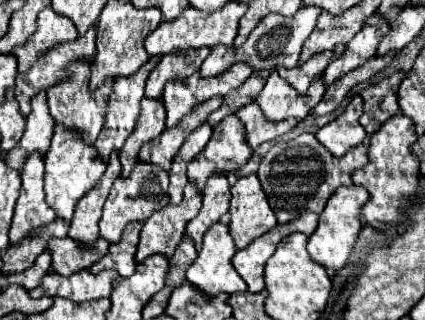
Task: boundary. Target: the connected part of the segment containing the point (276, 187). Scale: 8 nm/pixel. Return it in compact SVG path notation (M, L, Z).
M303 133L287 143L273 145L269 153L263 157L257 177L277 217L277 223L289 223L307 211L321 215L333 191L339 187L353 185L351 175L357 169L363 169L365 163L367 163L367 155L359 147L355 147L353 151L349 151L349 155L343 155L341 159L333 159L333 155L329 155L329 151L321 147L321 143L313 133Z

